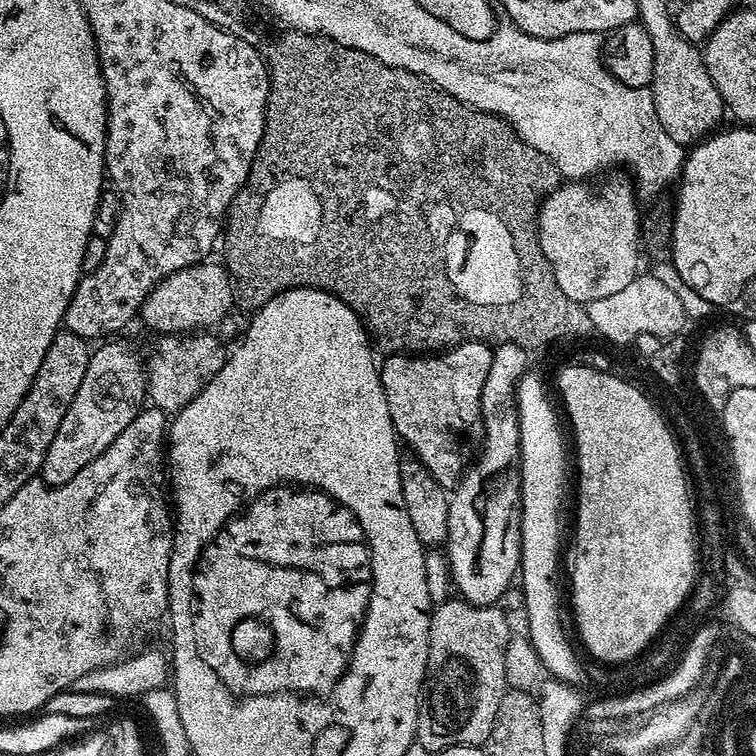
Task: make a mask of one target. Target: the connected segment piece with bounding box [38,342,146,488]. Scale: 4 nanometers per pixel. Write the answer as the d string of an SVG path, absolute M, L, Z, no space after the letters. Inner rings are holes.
M116 342L101 343L101 348L88 357L86 378L82 378L82 386L78 386L78 394L74 394L74 402L70 402L70 410L66 410L66 418L62 418L62 426L58 426L58 434L54 434L54 442L50 442L50 450L46 450L46 458L40 467L38 476L45 485L57 488L70 482L70 478L74 478L82 466L90 466L90 462L94 462L94 458L98 458L98 454L102 454L102 450L106 450L106 446L110 446L110 442L114 442L114 438L118 438L118 434L122 434L145 407L145 361L140 361L139 354L130 345L112 343Z

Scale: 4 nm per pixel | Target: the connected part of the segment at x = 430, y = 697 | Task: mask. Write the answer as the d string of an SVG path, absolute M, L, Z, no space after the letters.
M453 598L431 609L428 621L428 669L424 671L415 739L415 743L423 746L429 754L439 754L450 746L480 746L492 735L498 706L506 691L504 679L509 635L508 620L500 606L483 608Z

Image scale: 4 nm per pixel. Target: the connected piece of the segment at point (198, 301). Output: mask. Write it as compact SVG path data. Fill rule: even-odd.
M205 262L170 274L150 290L138 313L139 323L156 332L208 330L234 308L234 285L223 263ZM191 328L196 328L192 329Z

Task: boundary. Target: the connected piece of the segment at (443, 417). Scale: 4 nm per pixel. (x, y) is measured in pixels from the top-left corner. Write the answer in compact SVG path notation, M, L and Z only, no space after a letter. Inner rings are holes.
M469 340L467 344L457 344L455 348L445 351L443 354L428 354L423 358L417 358L412 354L388 354L383 358L379 365L380 381L382 382L382 390L386 394L386 406L390 410L390 418L392 425L396 428L397 437L401 441L404 440L413 448L415 459L424 463L426 470L430 474L434 474L434 478L442 485L442 487L451 489L453 485L459 481L464 475L466 469L473 463L474 453L477 451L478 445L484 438L484 419L482 418L482 410L480 409L480 395L482 388L486 382L486 374L490 374L490 362L492 361L493 349L486 344L479 344L477 340Z

